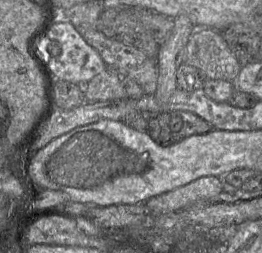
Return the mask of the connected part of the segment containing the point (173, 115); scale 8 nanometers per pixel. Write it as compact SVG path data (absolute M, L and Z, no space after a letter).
M179 110L147 115L147 133L159 145L170 146L192 135L208 133L212 126L199 116Z

